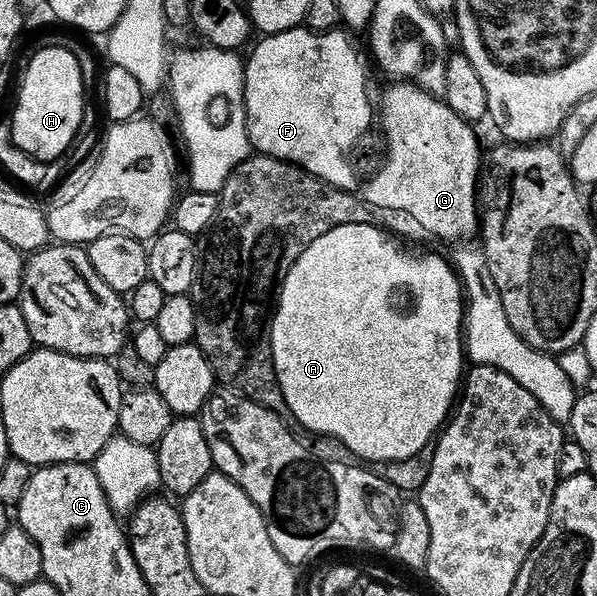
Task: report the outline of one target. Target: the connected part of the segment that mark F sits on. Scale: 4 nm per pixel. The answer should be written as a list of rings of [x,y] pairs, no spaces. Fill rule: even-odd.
[[[301,25],[292,27],[288,31],[279,31],[273,35],[264,35],[261,43],[246,55],[244,65],[244,124],[248,130],[248,142],[253,152],[261,155],[273,155],[279,159],[284,159],[288,163],[296,163],[302,169],[306,169],[314,177],[326,181],[343,191],[355,192],[356,171],[352,168],[352,163],[347,159],[347,155],[356,147],[356,142],[368,131],[368,126],[374,123],[374,99],[368,96],[368,67],[364,64],[364,59],[360,56],[360,51],[356,48],[356,43],[351,39],[353,36],[347,30],[337,29],[335,31],[309,31],[307,27]]]

